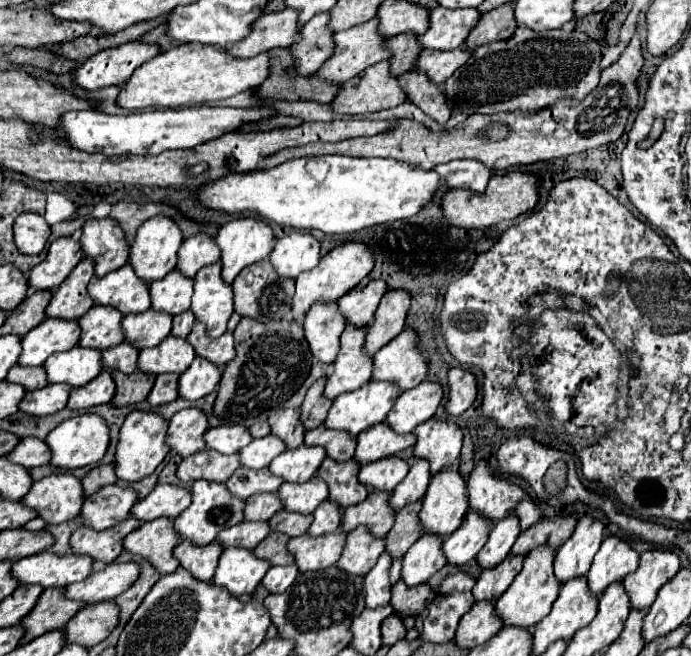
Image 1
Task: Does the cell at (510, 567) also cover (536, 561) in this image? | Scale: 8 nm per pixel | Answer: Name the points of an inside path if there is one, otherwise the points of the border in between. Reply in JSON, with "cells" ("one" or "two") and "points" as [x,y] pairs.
{"cells":"two","points":[[495,600],[498,600],[504,594],[504,591],[512,584],[516,575],[520,573],[525,556]]}

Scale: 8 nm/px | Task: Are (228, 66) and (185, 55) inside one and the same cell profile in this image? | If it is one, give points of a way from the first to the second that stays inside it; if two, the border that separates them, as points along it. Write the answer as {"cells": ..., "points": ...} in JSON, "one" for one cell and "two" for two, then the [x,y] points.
{"cells":"one","points":[[205,70]]}

